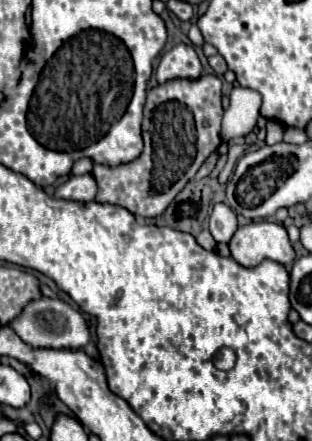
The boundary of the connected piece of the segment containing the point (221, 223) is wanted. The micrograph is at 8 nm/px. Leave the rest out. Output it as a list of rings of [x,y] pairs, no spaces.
[[[216,204],[210,216],[210,232],[216,242],[230,242],[232,234],[238,230],[236,214],[230,210],[228,204]]]

